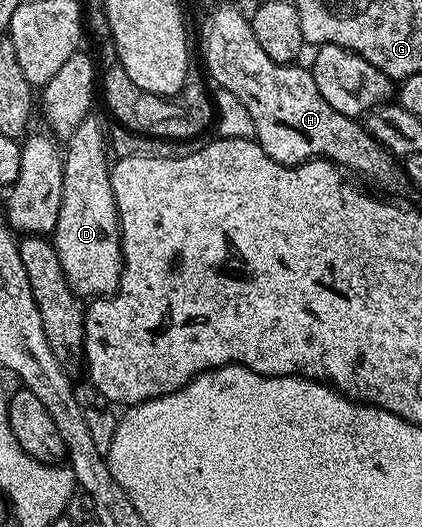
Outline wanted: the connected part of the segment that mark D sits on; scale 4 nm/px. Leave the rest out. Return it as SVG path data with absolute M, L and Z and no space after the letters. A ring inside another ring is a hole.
M89 114L82 122L78 122L74 134L66 137L66 151L63 153L62 210L58 210L56 231L50 236L62 262L62 270L76 295L81 298L103 298L115 292L120 287L120 271L124 268L124 255L120 249L120 219L114 202L110 159L108 160L107 155L109 156L106 151L105 125L100 125L95 120L95 115Z

